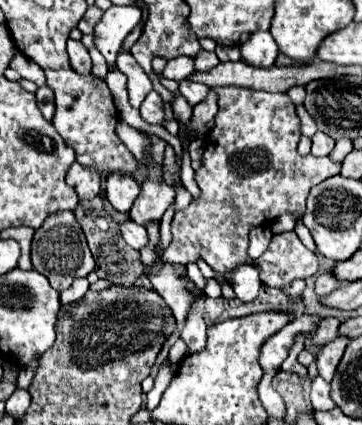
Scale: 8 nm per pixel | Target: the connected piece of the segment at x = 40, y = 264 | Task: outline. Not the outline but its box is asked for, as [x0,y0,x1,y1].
[32,212,94,292]

